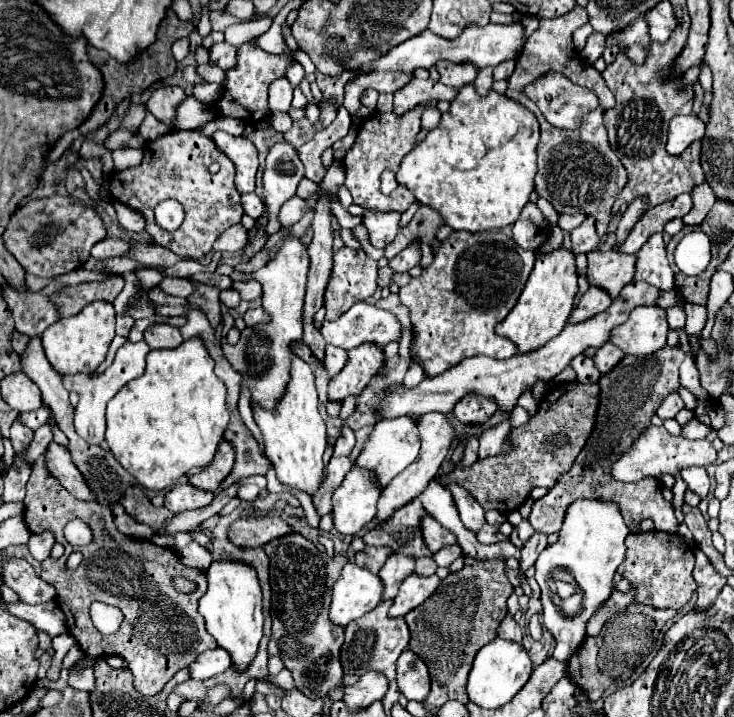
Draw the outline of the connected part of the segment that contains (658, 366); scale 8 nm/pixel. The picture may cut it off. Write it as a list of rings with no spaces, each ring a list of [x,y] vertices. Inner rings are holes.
[[[666,346],[654,352],[654,356],[624,356],[620,364],[604,374],[600,384],[600,406],[596,412],[596,424],[594,430],[574,460],[570,472],[558,478],[556,486],[550,488],[550,492],[536,500],[530,512],[528,522],[538,532],[558,532],[562,528],[562,520],[566,516],[566,508],[578,500],[578,498],[598,498],[606,502],[616,502],[620,506],[620,512],[624,516],[624,522],[628,526],[642,522],[646,518],[654,520],[658,532],[676,532],[678,520],[674,516],[672,504],[666,504],[662,496],[662,484],[656,478],[642,478],[640,482],[624,484],[610,476],[610,466],[614,460],[618,460],[624,452],[630,450],[634,440],[652,424],[650,418],[656,414],[658,404],[670,394],[680,388],[680,376],[678,366],[682,364],[682,348],[680,346]]]

